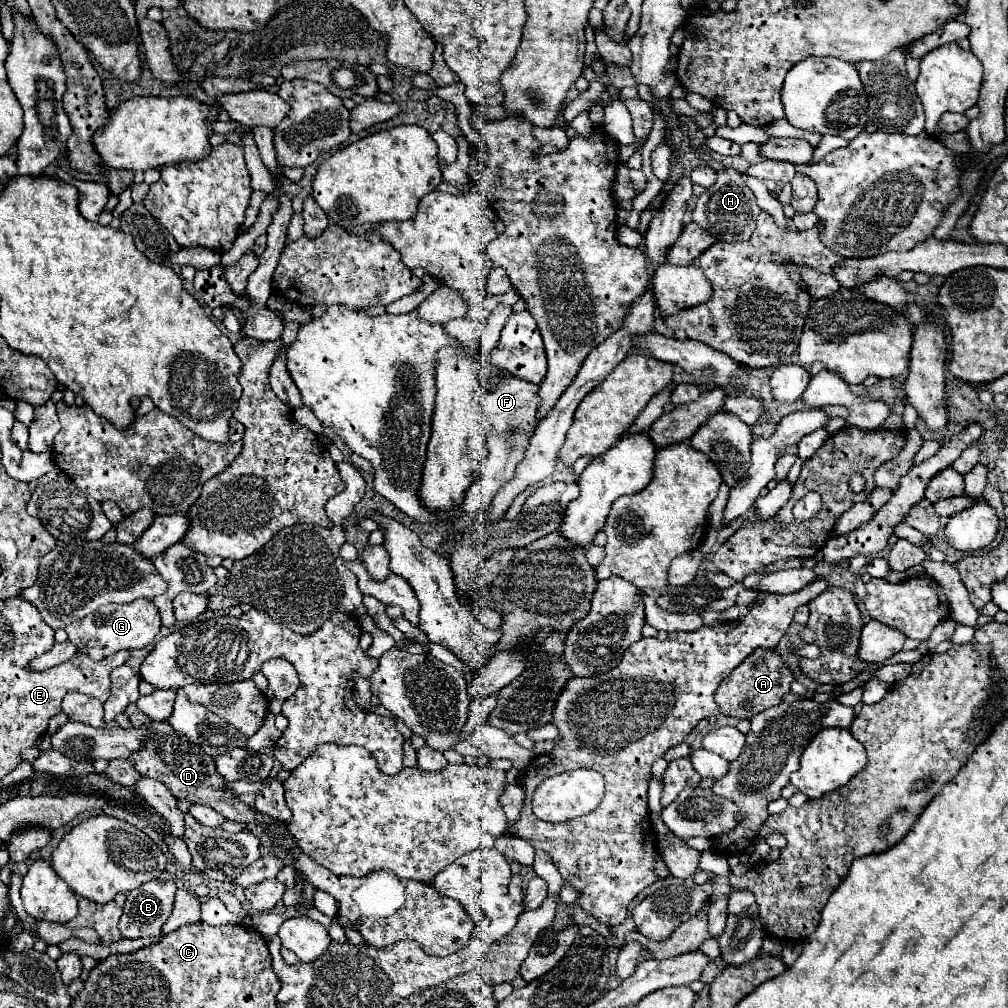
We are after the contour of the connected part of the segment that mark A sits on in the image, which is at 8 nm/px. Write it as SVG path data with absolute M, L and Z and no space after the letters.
M759 647L749 657L745 657L745 661L739 667L735 667L735 671L727 679L721 681L721 685L715 691L715 701L723 715L751 719L755 713L781 703L783 695L791 693L793 679L793 671L787 667L777 649Z

